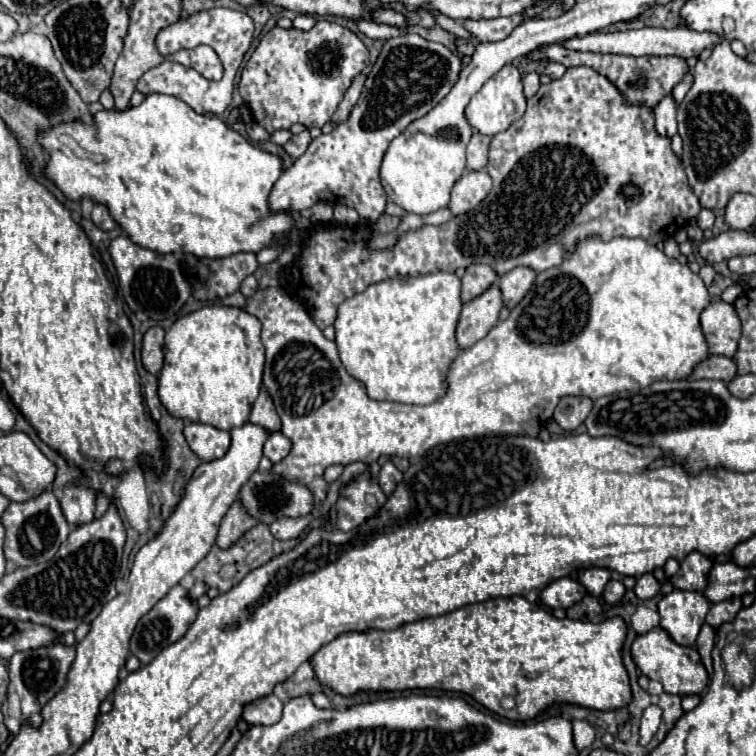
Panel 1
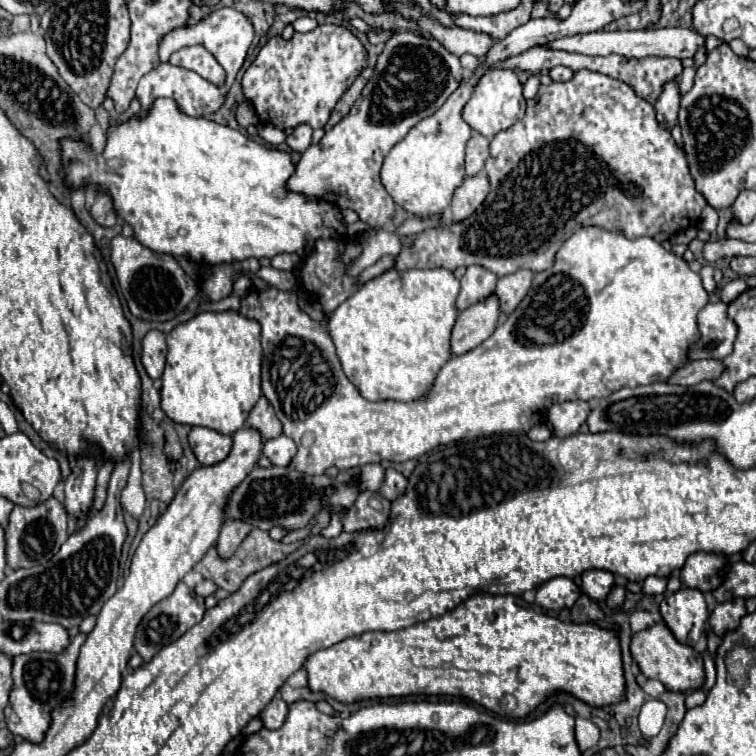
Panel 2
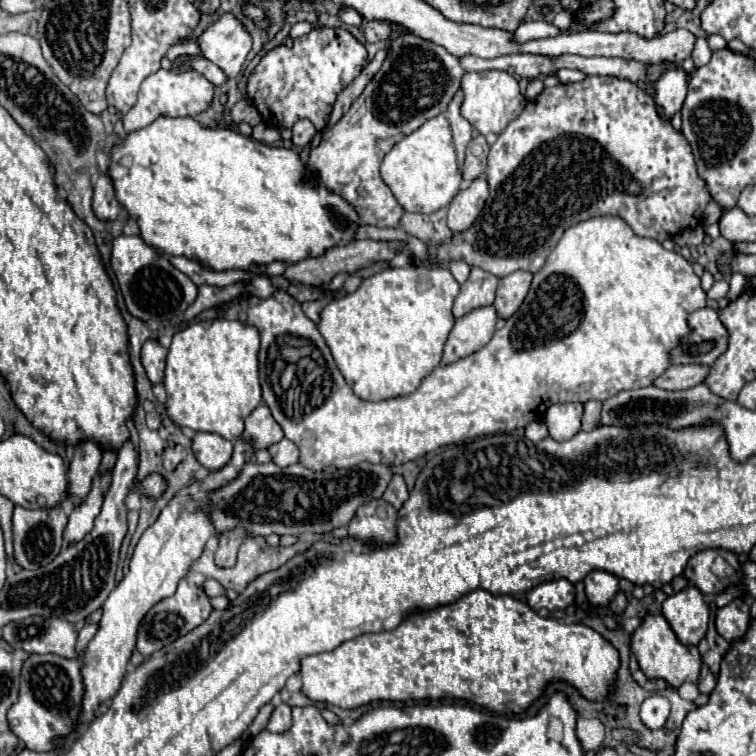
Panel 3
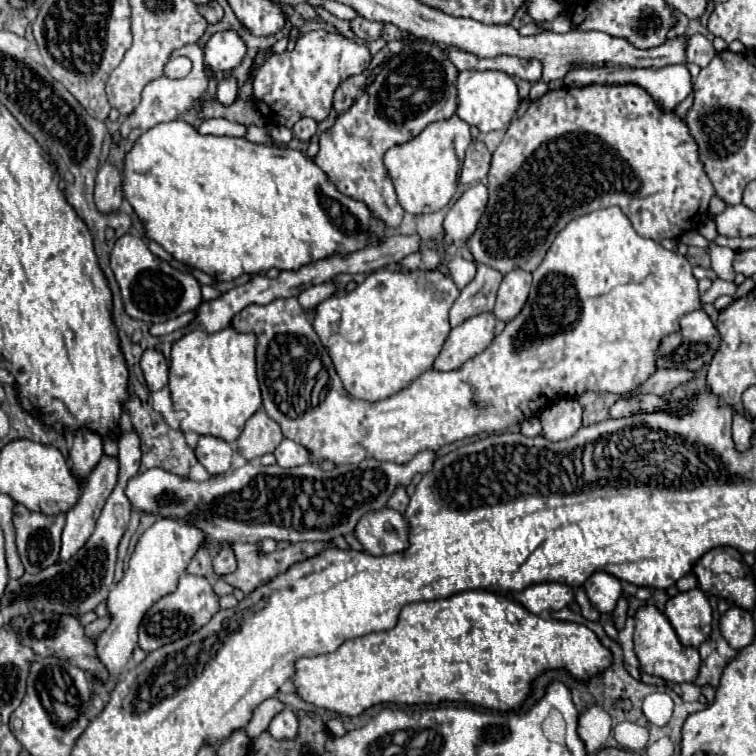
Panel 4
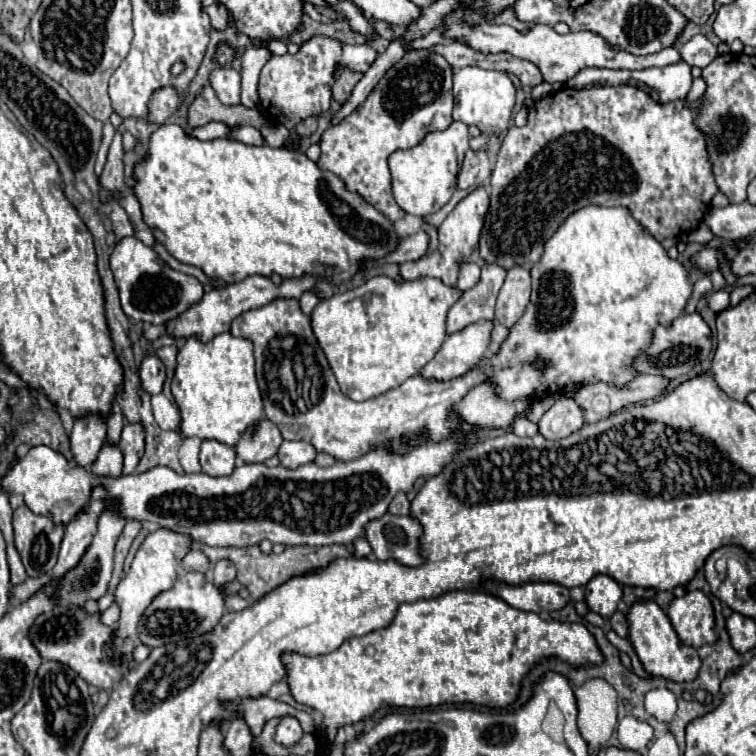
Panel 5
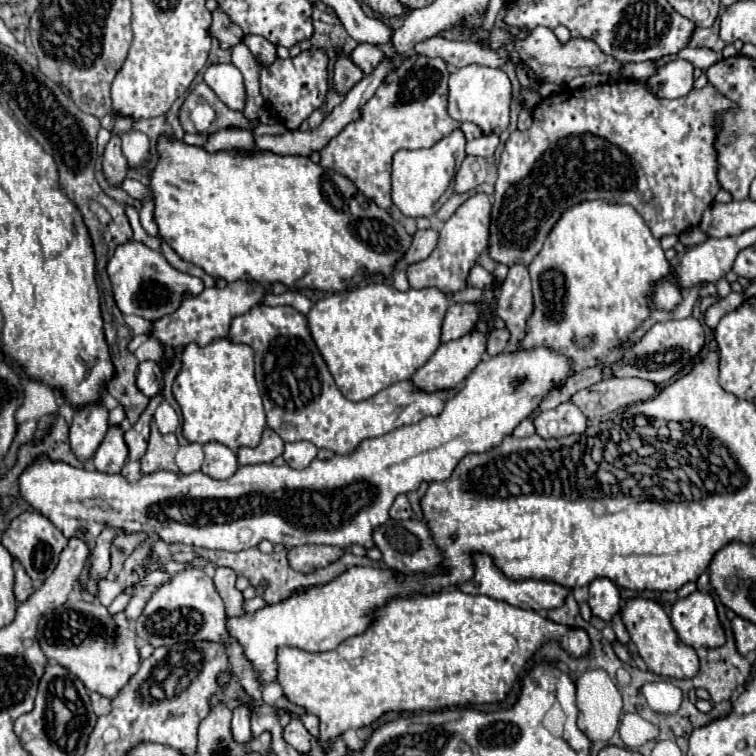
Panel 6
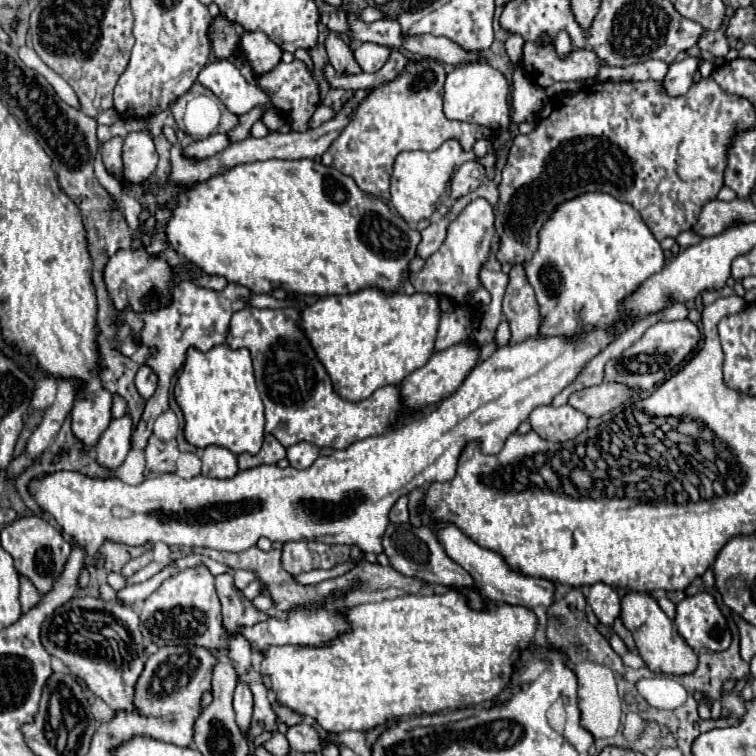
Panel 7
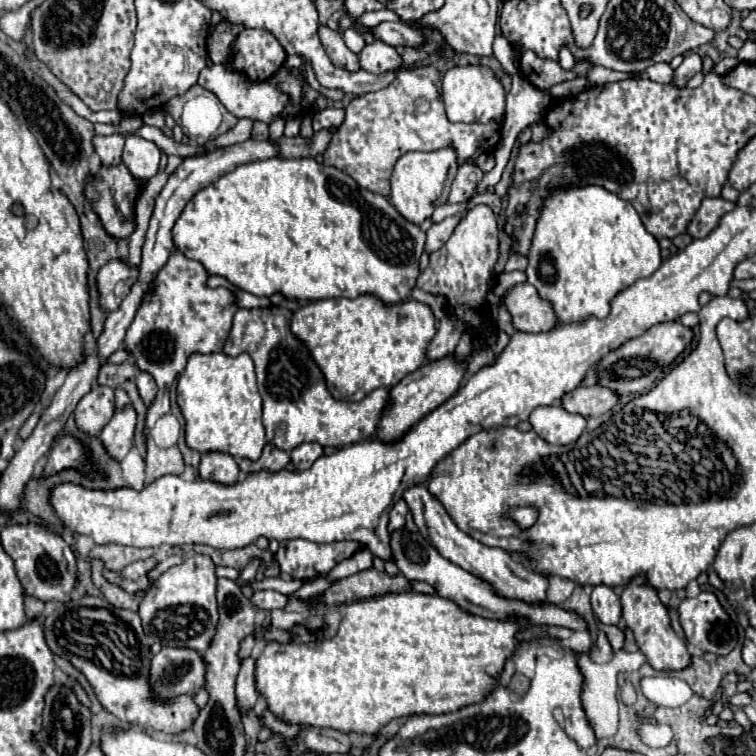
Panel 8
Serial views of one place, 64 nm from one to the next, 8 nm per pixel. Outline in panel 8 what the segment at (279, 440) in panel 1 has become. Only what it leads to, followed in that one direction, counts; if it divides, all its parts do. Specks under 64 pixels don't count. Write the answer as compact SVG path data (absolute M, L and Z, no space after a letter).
M306 442L306 444L300 444L298 448L294 448L290 452L290 460L296 468L300 470L306 470L310 468L318 458L322 456L322 446L316 444L316 442Z

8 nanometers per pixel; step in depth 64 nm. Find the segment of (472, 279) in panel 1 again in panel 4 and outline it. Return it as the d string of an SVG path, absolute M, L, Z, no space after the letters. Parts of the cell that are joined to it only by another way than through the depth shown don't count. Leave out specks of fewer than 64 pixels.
M486 264L478 266L476 278L460 292L458 300L452 304L450 310L450 326L456 328L464 320L478 316L480 312L492 312L496 292L500 288L500 280L504 276Z

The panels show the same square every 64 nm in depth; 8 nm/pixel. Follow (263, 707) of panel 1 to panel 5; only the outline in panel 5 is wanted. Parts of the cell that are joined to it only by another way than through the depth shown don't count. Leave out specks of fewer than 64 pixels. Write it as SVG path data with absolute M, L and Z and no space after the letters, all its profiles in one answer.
M282 718L282 722L276 726L276 742L284 746L294 746L302 738L302 728L296 718Z

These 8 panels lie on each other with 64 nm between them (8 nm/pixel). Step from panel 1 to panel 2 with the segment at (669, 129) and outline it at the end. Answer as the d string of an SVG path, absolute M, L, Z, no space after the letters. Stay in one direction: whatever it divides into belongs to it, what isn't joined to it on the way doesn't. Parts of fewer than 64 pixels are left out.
M670 80L668 84L664 84L662 94L658 96L654 108L656 108L656 116L662 128L672 128L676 118L678 118L678 108L680 108L680 84L678 80Z

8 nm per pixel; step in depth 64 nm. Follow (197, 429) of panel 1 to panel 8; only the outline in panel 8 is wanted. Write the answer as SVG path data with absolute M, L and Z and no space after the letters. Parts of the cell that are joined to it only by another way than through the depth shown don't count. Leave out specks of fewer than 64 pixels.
M210 452L202 456L200 478L216 480L218 484L236 484L236 480L240 480L240 468L232 456L222 452Z

